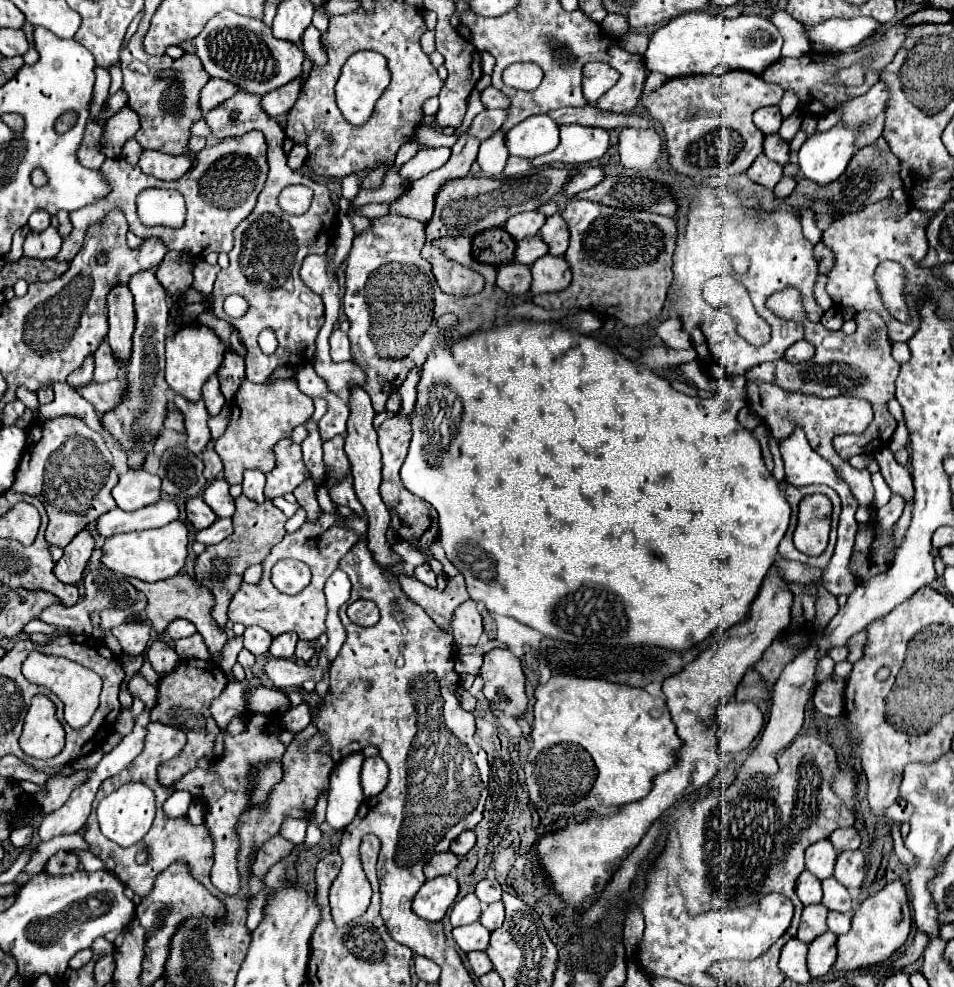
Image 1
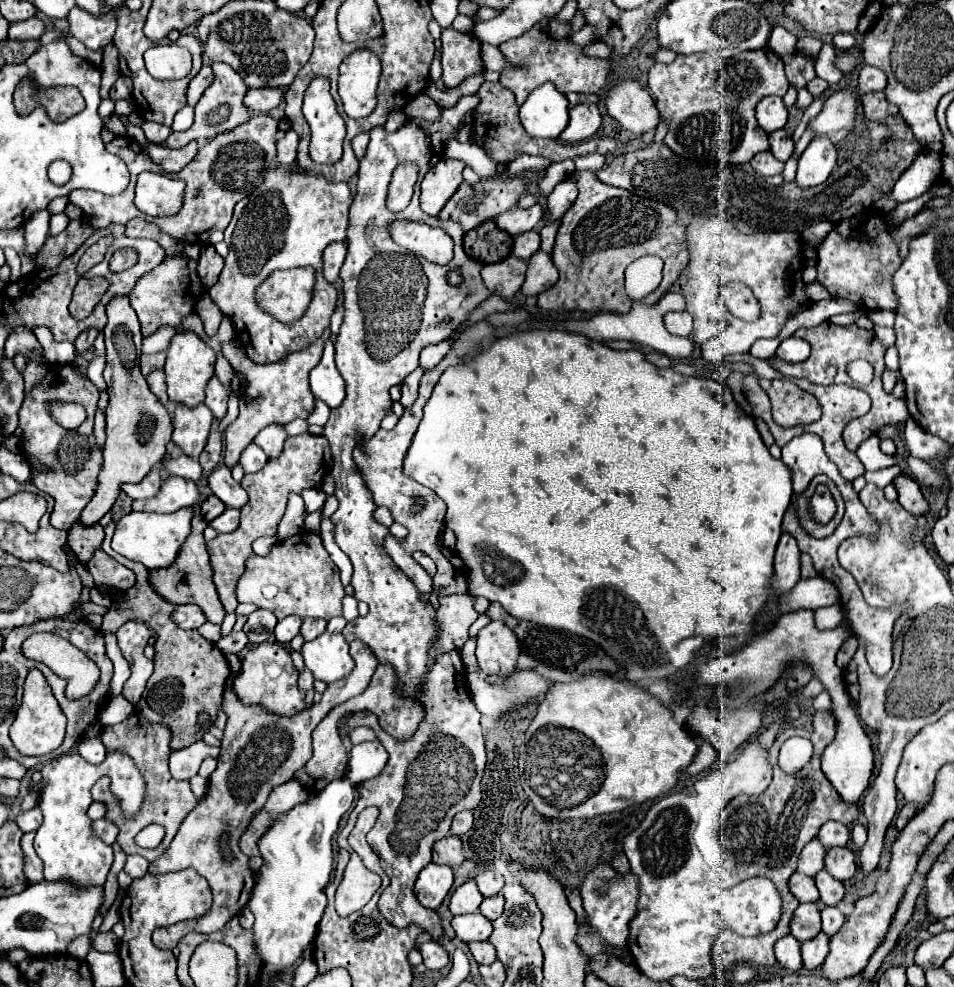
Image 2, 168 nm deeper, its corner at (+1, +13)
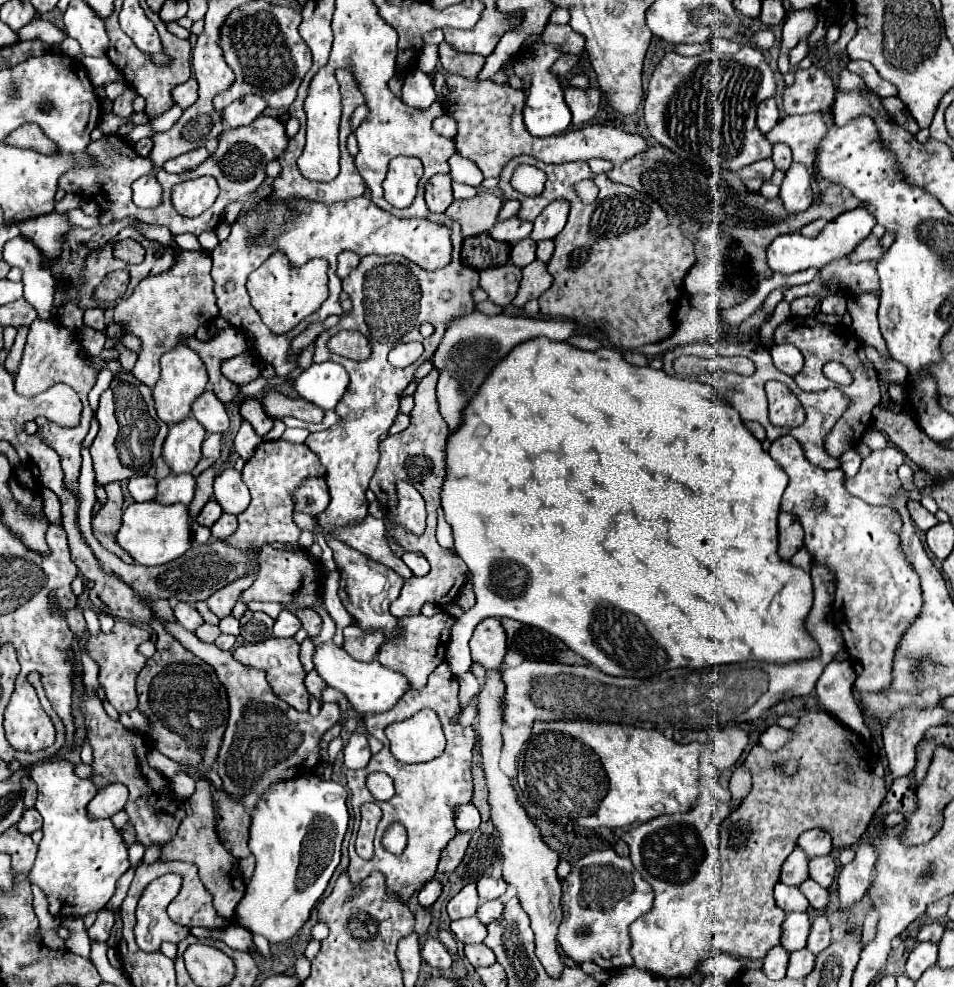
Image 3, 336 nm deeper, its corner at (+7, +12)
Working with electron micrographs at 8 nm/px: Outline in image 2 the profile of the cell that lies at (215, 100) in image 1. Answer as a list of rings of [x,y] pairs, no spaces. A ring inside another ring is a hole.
[[[205,64],[199,70],[199,74],[189,82],[189,88],[187,88],[187,104],[189,106],[195,106],[199,102],[199,98],[201,98],[201,94],[209,88],[209,84],[211,84],[211,66]]]

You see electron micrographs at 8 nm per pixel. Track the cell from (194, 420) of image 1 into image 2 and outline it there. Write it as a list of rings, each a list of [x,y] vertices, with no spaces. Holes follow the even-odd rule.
[[[205,404],[199,408],[175,408],[173,410],[173,442],[189,458],[199,458],[205,448],[213,416]]]

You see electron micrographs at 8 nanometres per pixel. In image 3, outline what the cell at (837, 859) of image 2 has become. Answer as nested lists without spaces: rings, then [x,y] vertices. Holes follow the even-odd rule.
[[[821,855],[815,859],[809,859],[809,877],[815,879],[819,885],[829,887],[835,879],[835,873],[837,873],[837,865],[831,855]]]

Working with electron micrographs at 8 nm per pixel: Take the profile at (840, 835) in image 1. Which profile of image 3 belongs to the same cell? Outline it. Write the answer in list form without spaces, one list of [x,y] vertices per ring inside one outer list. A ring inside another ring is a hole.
[[[811,829],[811,831],[805,831],[797,845],[809,855],[809,857],[819,857],[819,855],[829,855],[831,849],[833,849],[833,843],[831,843],[831,837],[825,829]]]

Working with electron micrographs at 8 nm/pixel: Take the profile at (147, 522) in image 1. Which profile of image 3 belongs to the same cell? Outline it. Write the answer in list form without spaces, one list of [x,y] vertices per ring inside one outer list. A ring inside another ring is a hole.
[[[169,473],[165,479],[159,481],[157,485],[157,497],[153,499],[155,503],[161,505],[173,505],[173,503],[183,503],[189,505],[193,501],[195,493],[195,479],[191,473]]]

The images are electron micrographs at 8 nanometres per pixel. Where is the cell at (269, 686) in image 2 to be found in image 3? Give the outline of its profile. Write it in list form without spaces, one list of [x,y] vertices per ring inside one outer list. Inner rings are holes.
[[[267,639],[267,641],[261,641],[261,643],[251,643],[251,645],[241,645],[233,651],[233,657],[247,665],[247,667],[255,667],[255,669],[261,669],[265,671],[267,675],[267,683],[271,685],[273,693],[277,697],[281,697],[281,701],[285,701],[287,705],[291,705],[293,709],[297,711],[307,711],[309,707],[309,693],[303,685],[303,679],[305,679],[305,671],[299,663],[299,645],[293,641],[293,639]]]

